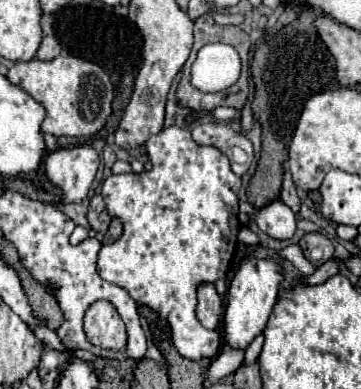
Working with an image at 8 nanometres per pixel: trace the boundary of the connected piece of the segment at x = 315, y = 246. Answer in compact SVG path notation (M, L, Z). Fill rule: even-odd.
M310 232L310 234L302 236L298 244L304 252L304 258L310 260L314 266L320 266L320 264L324 264L326 260L330 260L334 256L332 242L320 232Z

